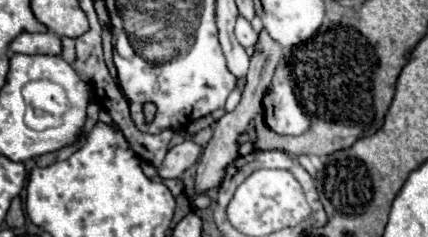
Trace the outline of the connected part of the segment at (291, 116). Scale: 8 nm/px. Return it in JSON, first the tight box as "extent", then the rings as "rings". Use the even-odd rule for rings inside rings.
{"extent":[262,65,310,136],"rings":[[[279,65],[262,100],[264,108],[272,110],[272,116],[266,116],[266,124],[280,136],[298,136],[310,128],[310,118],[296,100],[290,73],[288,65]]]}

